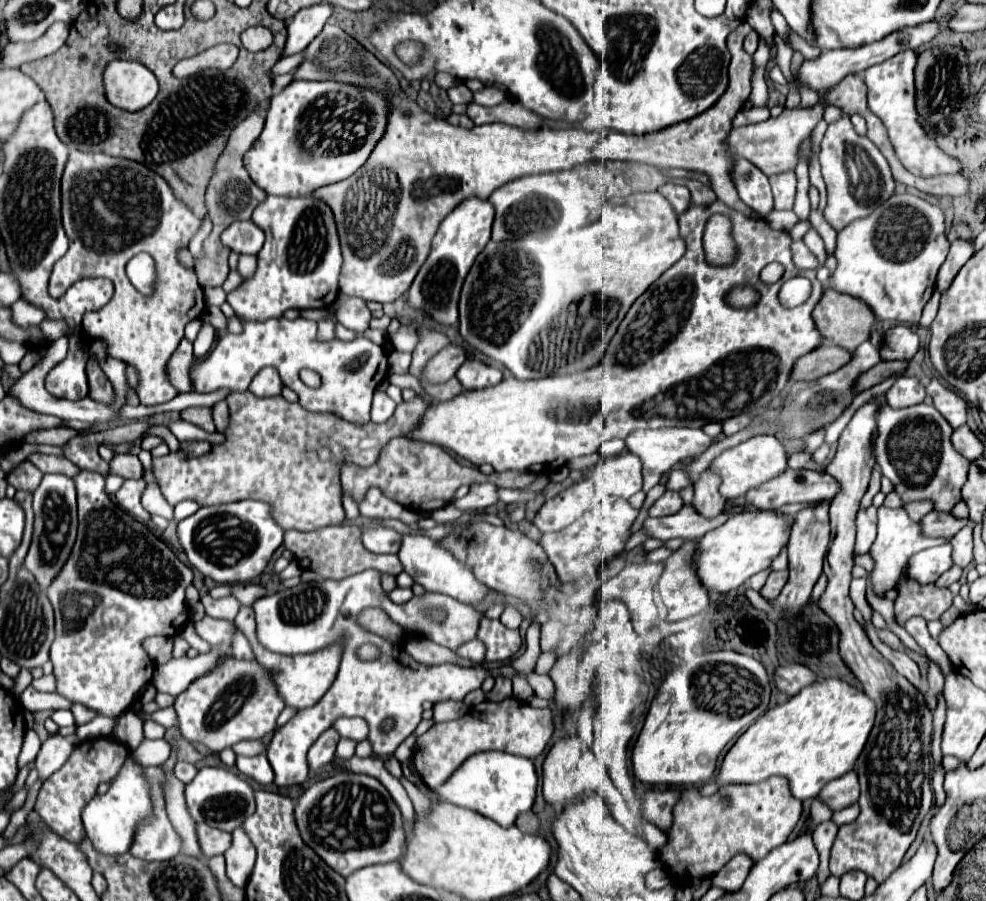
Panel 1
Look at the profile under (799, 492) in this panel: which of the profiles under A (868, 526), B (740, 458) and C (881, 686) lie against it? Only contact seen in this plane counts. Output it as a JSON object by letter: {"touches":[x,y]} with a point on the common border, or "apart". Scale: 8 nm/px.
{"A":"apart","B":{"touches":[764,481]},"C":{"touches":[837,481]}}

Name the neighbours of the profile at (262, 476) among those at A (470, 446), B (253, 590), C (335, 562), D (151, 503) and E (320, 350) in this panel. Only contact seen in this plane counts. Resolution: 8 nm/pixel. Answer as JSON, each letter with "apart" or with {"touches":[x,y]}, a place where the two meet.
{"A":{"touches":[418,421]},"B":"apart","C":{"touches":[314,529]},"D":{"touches":[163,496]},"E":{"touches":[318,412]}}

